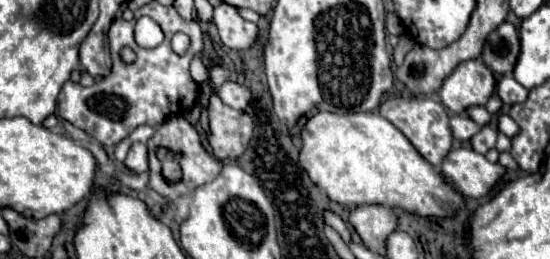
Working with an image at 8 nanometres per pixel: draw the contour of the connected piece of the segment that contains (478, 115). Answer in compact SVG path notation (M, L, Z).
M470 107L466 113L468 113L478 125L488 125L488 123L492 121L492 115L488 113L486 107Z

